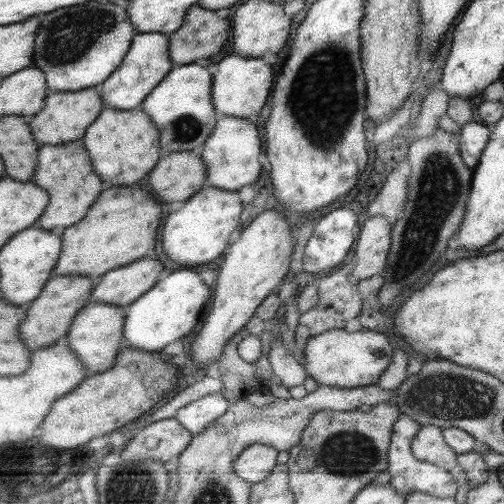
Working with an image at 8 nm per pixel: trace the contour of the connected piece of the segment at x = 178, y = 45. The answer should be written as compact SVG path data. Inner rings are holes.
M192 5L182 26L169 34L170 60L176 64L190 64L198 58L210 58L232 39L229 19L220 18L216 11Z

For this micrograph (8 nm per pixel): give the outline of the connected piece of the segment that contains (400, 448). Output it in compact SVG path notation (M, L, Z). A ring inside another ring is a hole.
M401 414L393 424L391 445L389 446L389 467L391 487L398 493L407 495L409 492L420 491L438 498L454 497L458 483L445 468L418 460L411 449L411 444L421 425L409 416Z

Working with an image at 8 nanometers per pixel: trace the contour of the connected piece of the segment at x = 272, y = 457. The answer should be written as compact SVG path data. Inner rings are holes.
M251 444L234 460L234 472L251 485L262 482L269 477L277 465L276 456L279 450L265 444Z

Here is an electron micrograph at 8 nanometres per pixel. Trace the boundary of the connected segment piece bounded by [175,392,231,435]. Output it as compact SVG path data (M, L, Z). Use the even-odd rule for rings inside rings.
M221 393L204 395L177 410L176 418L193 435L202 434L228 410L231 402Z

